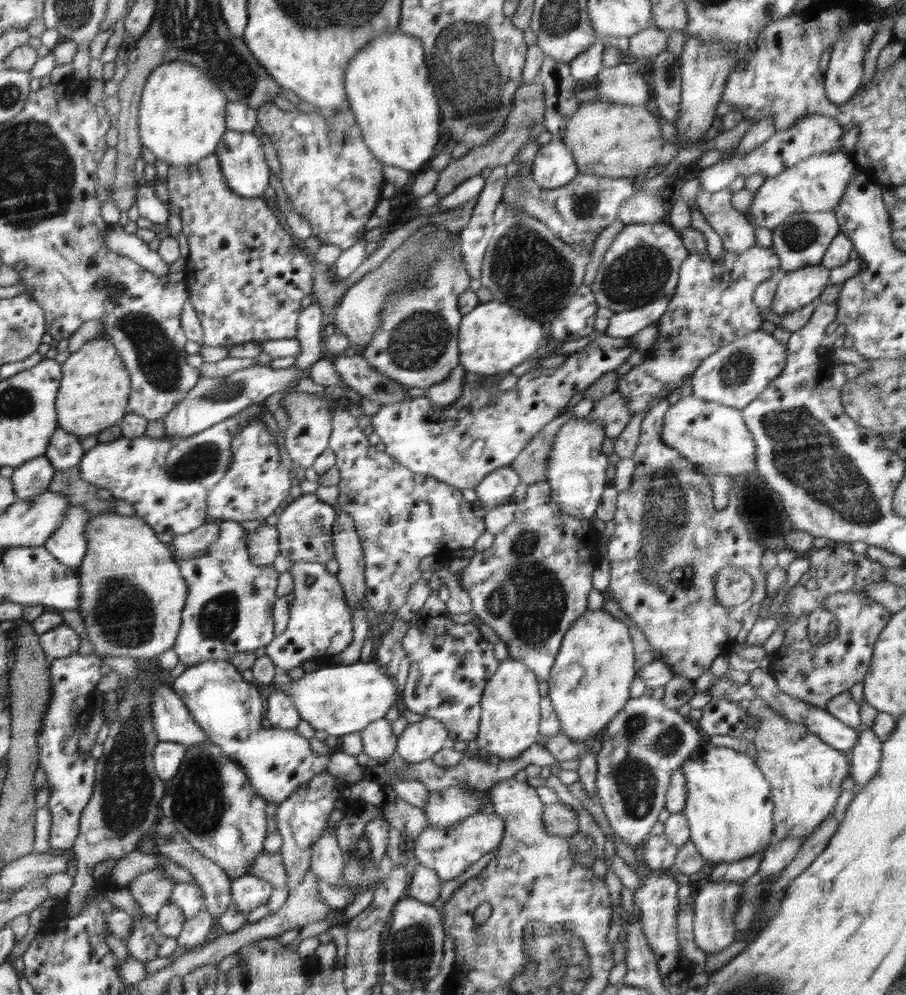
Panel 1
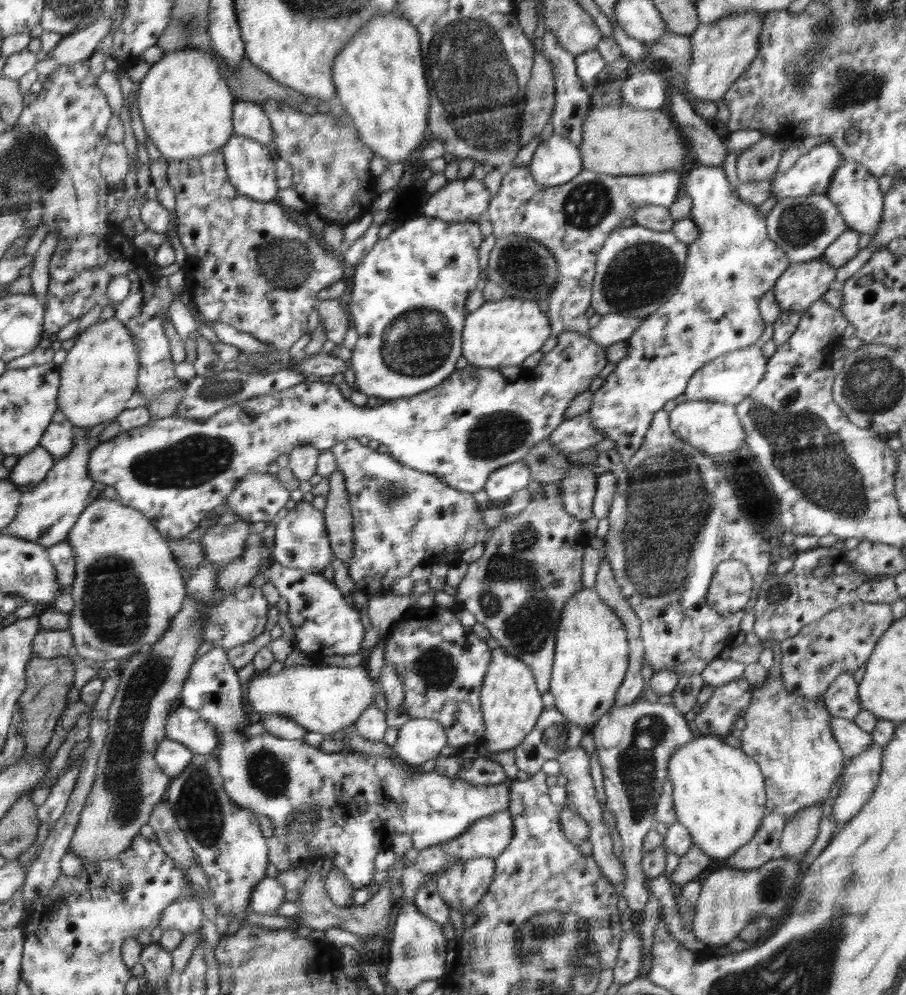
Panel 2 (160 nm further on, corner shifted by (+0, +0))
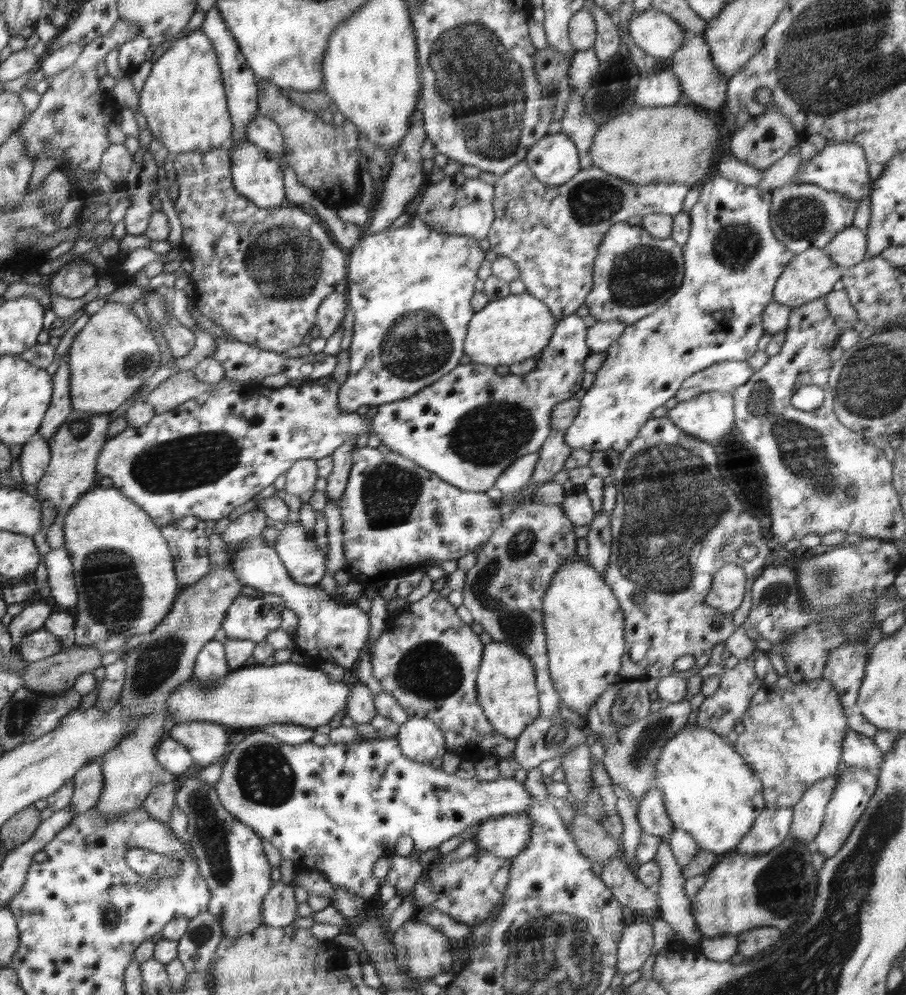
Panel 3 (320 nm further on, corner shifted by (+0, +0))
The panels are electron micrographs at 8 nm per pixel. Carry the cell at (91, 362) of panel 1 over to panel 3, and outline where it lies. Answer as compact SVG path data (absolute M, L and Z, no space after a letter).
M106 302L94 313L69 347L70 404L73 410L106 414L130 399L162 366L154 335L130 305Z

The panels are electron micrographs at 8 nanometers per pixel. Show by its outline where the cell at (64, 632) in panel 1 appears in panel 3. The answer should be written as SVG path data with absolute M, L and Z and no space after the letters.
M42 628L20 640L19 654L24 662L32 663L56 655L64 650L65 646L53 633Z

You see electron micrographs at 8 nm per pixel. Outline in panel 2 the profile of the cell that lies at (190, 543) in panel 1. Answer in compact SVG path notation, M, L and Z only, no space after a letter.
M235 518L230 525L214 525L204 529L200 542L203 546L207 560L213 562L216 566L225 567L235 558L238 558L238 556L245 551L246 539L252 533L251 526L252 523L243 521L240 518Z

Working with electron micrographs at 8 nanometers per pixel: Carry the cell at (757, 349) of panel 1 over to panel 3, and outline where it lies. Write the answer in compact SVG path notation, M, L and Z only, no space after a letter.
M726 360L712 364L689 376L676 391L674 398L679 402L692 400L700 394L718 391L733 395L754 374L747 361Z

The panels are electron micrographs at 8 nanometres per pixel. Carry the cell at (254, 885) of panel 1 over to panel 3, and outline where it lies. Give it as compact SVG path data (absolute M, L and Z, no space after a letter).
M279 881L263 900L264 924L274 928L290 926L297 919L296 888Z

